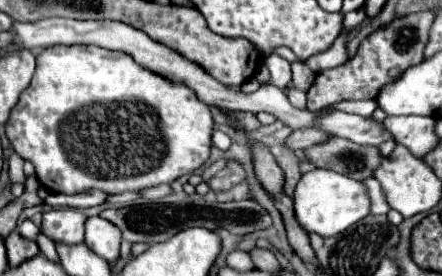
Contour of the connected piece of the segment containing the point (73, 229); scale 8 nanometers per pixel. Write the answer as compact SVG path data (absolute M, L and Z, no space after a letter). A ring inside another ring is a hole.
M53 209L43 213L41 231L55 243L77 245L83 243L85 215L75 209Z

